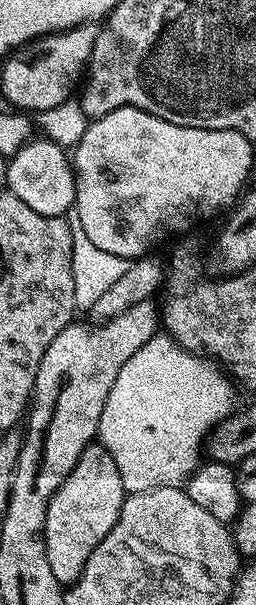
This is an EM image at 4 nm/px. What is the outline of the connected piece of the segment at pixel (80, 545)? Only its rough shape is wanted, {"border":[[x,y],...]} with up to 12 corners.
{"border":[[88,444],[45,514],[59,584],[81,578],[117,526],[121,474]]}

